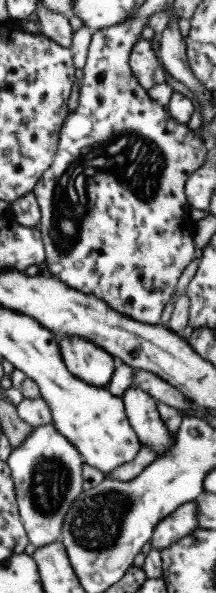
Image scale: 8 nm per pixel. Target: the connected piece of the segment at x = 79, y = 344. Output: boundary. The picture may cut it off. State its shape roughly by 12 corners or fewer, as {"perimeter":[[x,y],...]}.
{"perimeter":[[79,336],[59,337],[66,368],[106,388],[117,363]]}

